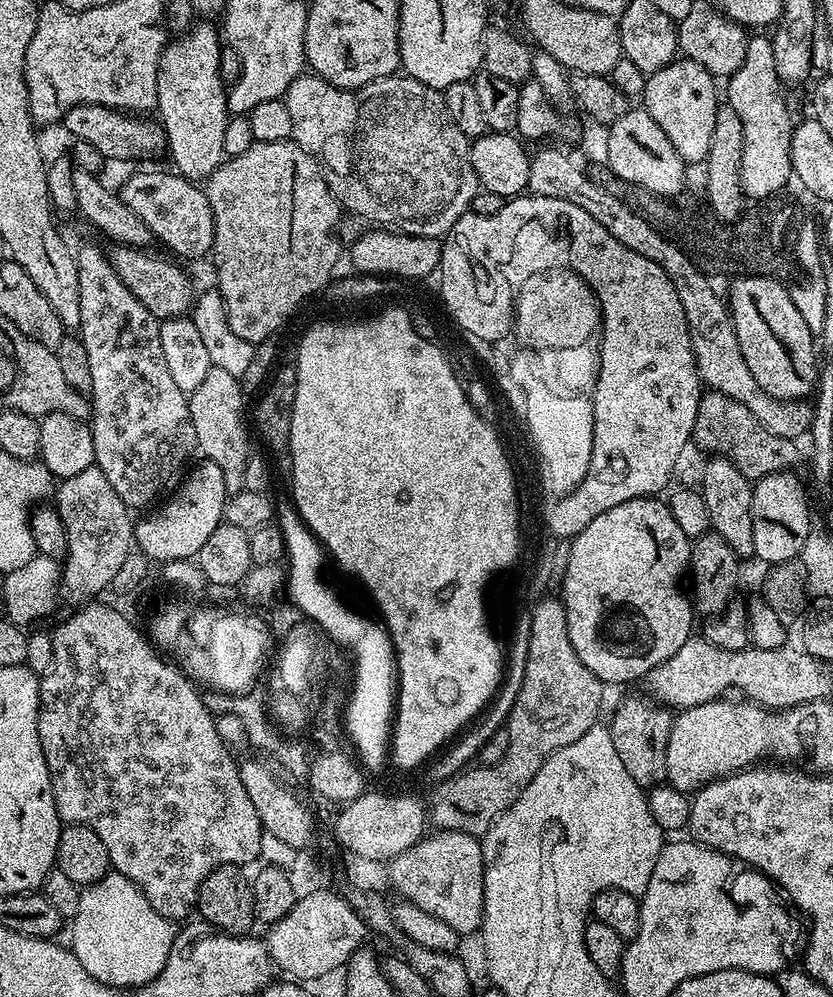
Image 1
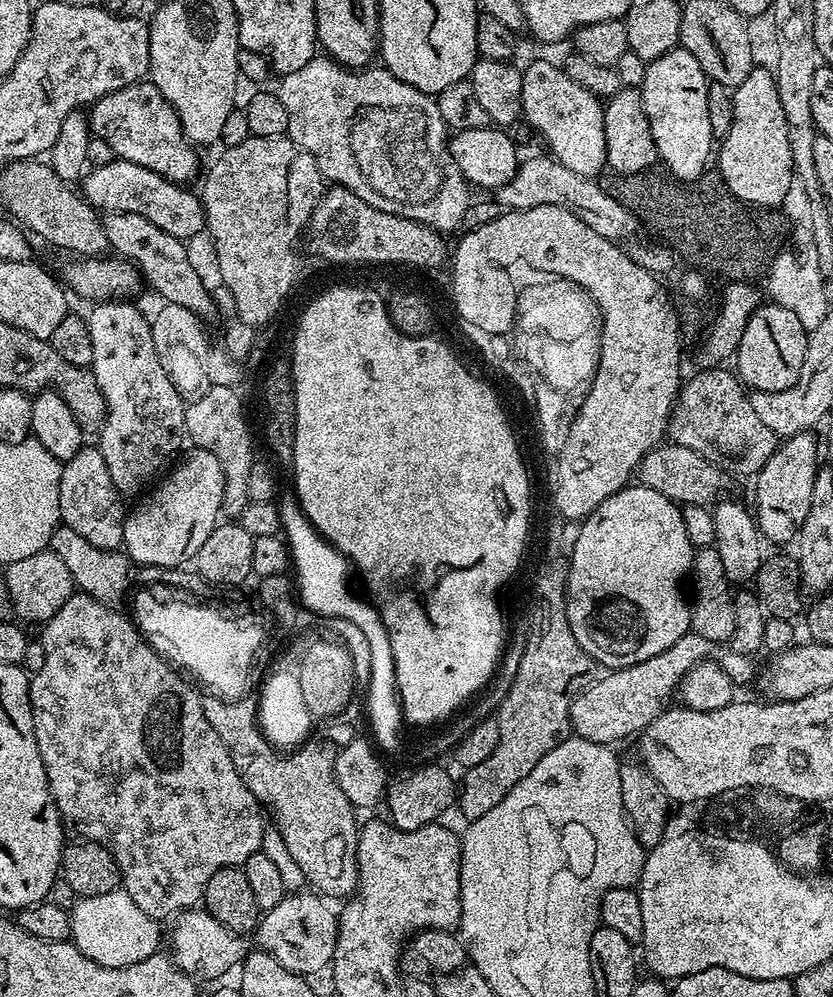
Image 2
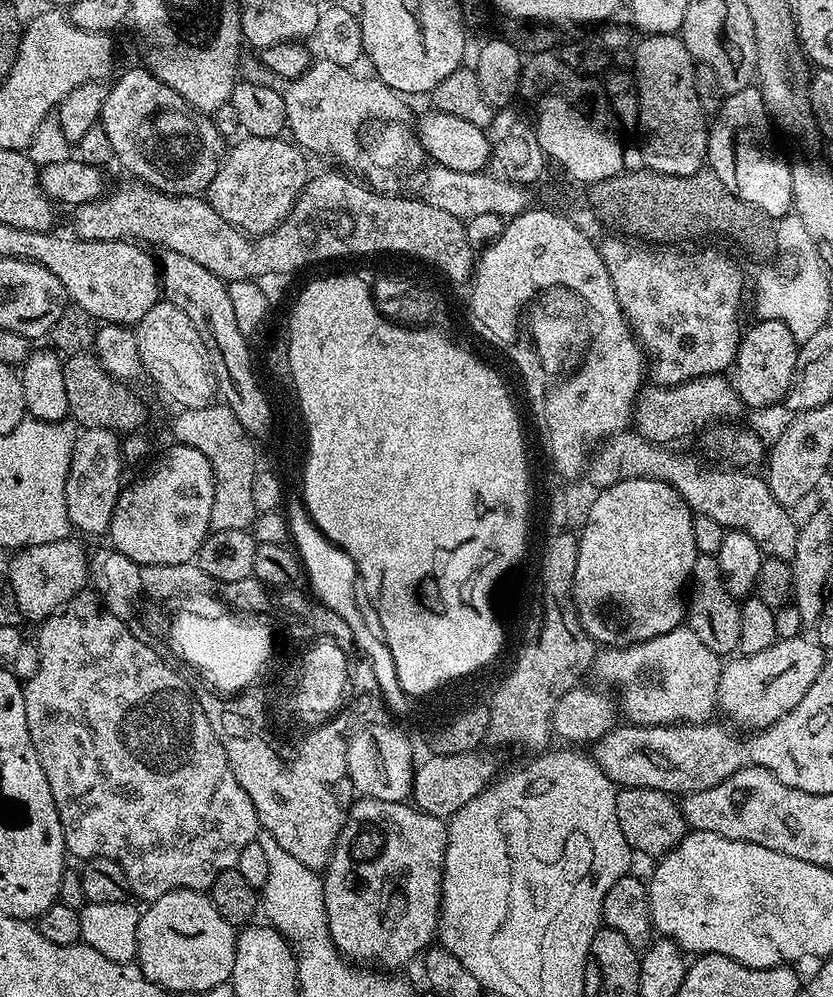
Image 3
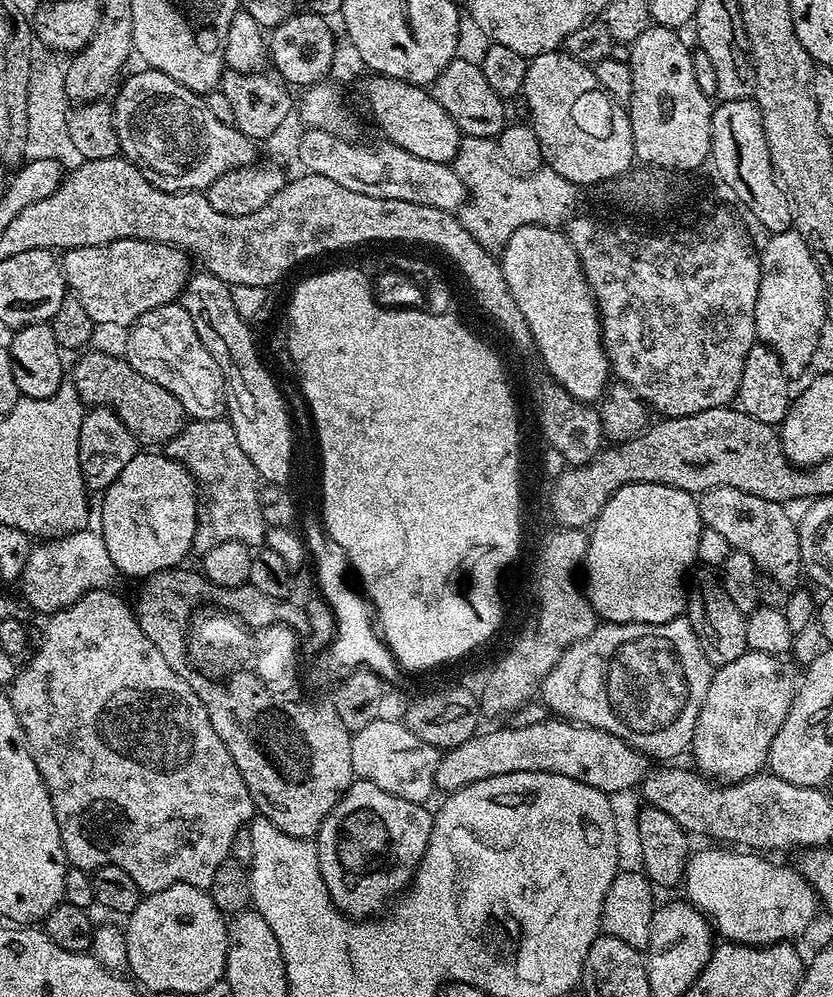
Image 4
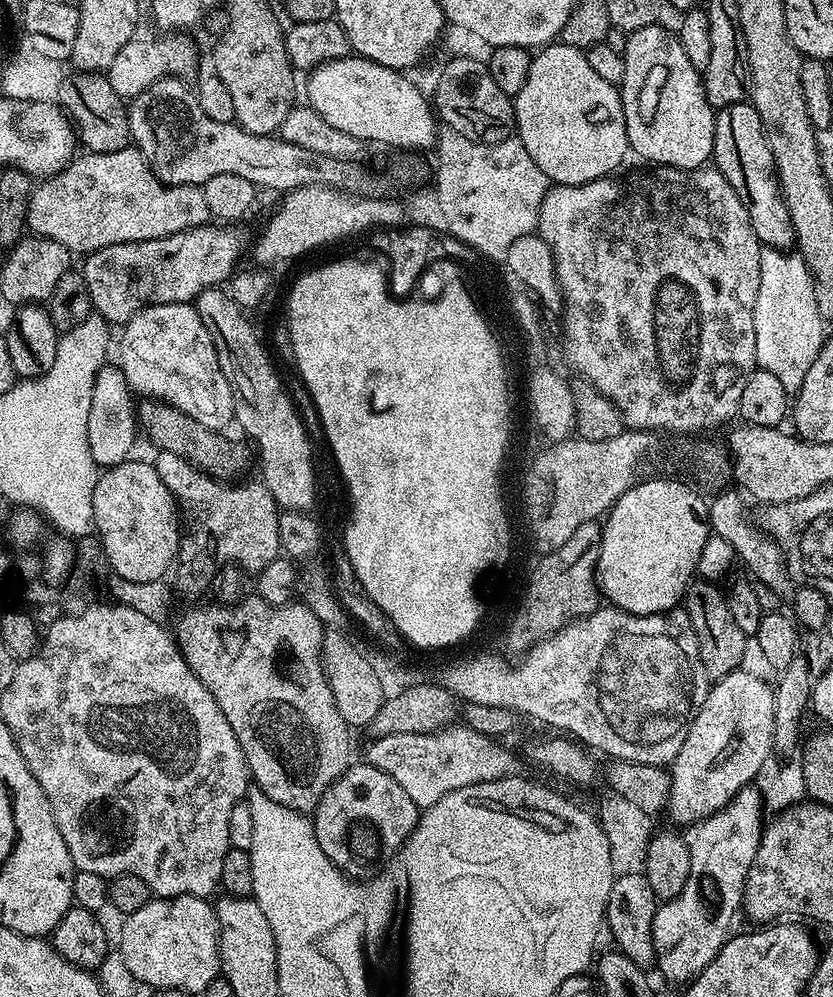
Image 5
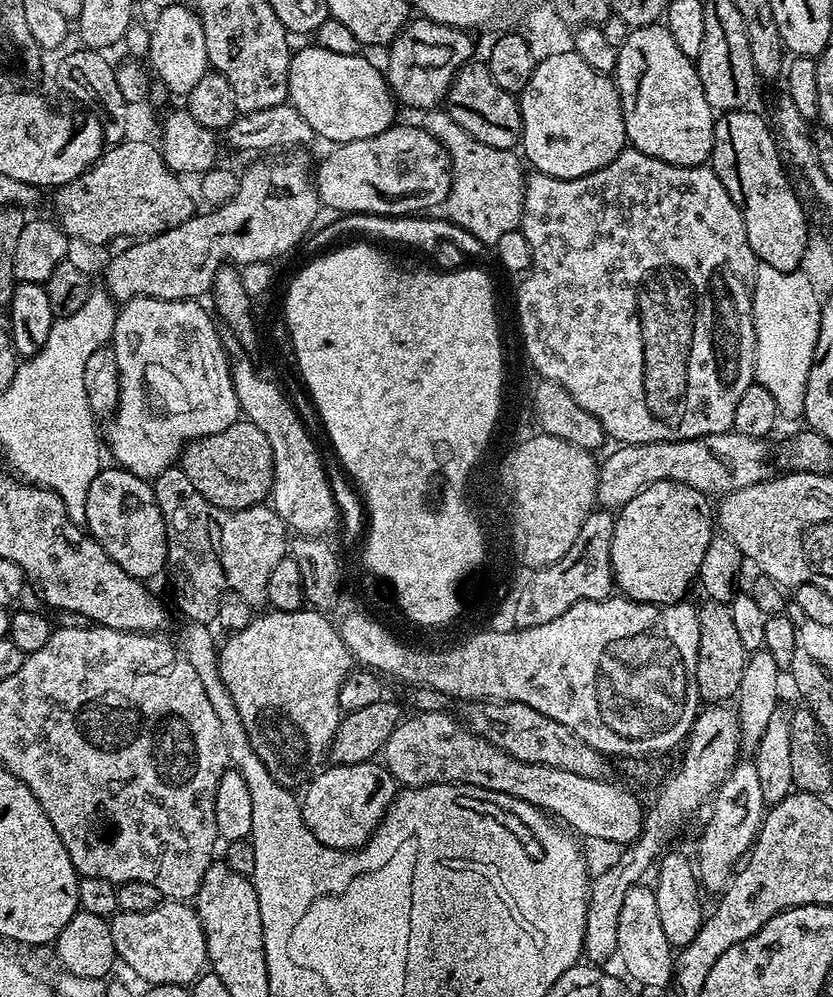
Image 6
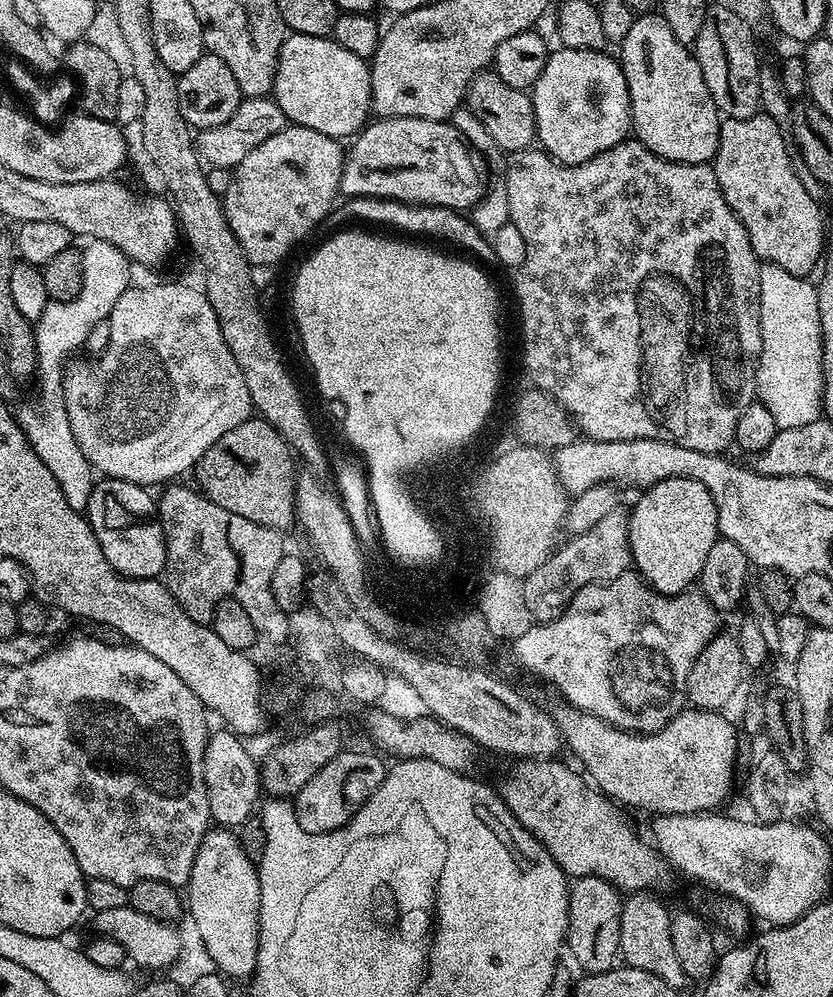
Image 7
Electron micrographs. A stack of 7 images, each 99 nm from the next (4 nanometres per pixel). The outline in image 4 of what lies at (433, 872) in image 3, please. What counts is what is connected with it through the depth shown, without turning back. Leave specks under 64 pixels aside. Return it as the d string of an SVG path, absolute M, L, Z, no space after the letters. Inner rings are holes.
M353 779L346 794L336 803L334 810L330 810L314 837L322 876L339 912L357 922L375 917L383 913L390 902L395 901L407 889L430 842L434 816L428 810L423 804L406 802L406 798L386 794L386 790L374 786L374 782Z

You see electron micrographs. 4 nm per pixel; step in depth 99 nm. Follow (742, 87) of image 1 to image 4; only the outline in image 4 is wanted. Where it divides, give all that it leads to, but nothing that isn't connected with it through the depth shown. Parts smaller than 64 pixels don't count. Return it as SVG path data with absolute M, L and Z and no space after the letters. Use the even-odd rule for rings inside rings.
M751 99L725 100L717 103L712 110L712 154L711 163L716 163L720 171L719 179L723 187L732 191L732 195L740 202L746 202L746 208L752 216L765 228L765 233L787 232L793 227L792 206L788 203L788 193L784 191L776 171L772 169L770 150L766 146L766 134L762 130L762 114L760 107Z

